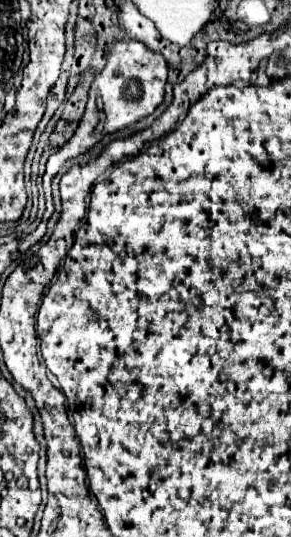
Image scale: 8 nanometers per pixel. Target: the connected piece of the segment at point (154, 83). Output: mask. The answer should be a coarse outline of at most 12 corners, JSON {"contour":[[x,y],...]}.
{"contour":[[114,41],[96,75],[72,139],[42,177],[52,180],[70,157],[106,133],[150,115],[164,99],[168,63],[140,41]]}

